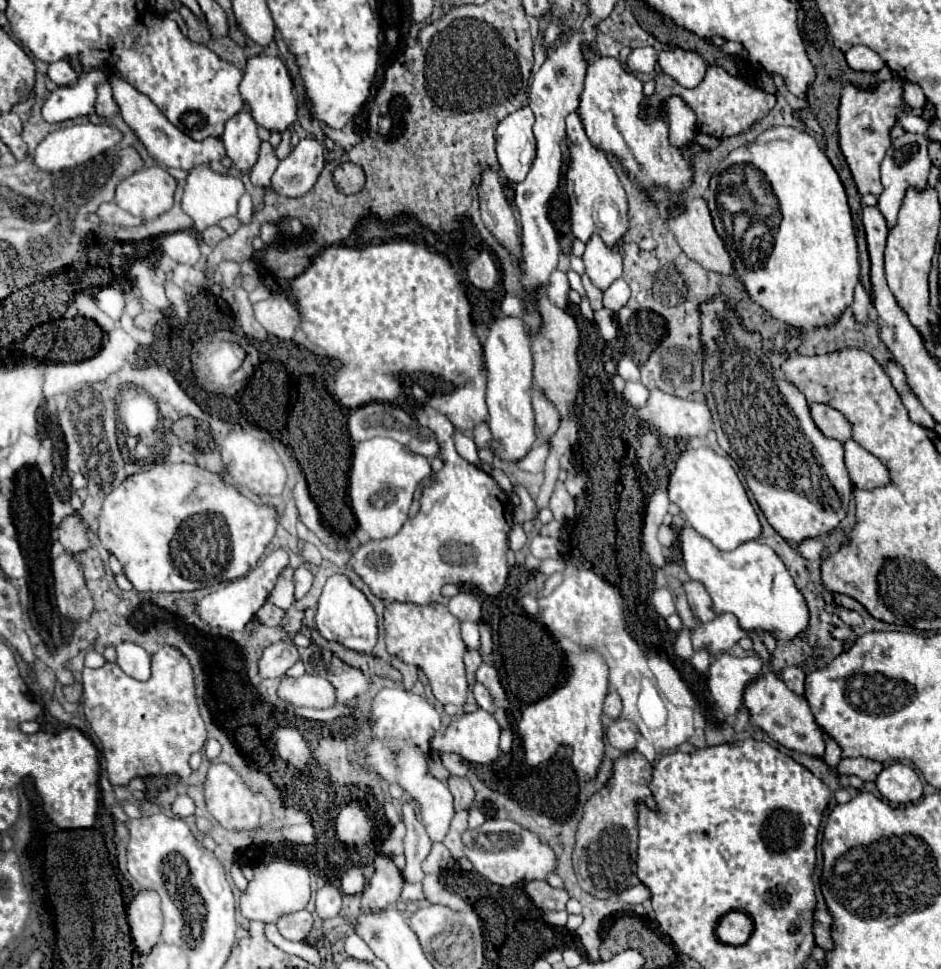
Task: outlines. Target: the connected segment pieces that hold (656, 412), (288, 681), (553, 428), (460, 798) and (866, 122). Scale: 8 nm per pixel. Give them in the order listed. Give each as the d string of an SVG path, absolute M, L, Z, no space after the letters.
M659 389L651 391L649 403L637 409L637 415L671 439L707 437L711 429L711 413L705 403L679 399Z
M305 673L301 677L285 677L279 685L279 697L293 703L293 705L303 705L303 707L313 707L313 709L327 709L337 703L337 693L329 681L323 677Z
M533 389L533 411L535 411L535 425L539 429L539 435L545 441L549 441L559 429L559 415L557 409L545 399L545 395L539 389Z
M451 775L447 779L447 785L455 797L455 809L469 809L471 803L473 803L473 787L471 783L465 779L465 777L457 777L457 775Z
M891 79L885 83L879 83L875 89L863 91L853 85L847 85L841 93L841 107L839 107L839 145L841 151L849 163L849 169L853 173L857 191L861 195L873 193L875 197L881 195L881 175L879 167L885 157L885 151L891 145L889 131L897 121L897 115L903 111L901 107L901 95L903 87L899 79Z

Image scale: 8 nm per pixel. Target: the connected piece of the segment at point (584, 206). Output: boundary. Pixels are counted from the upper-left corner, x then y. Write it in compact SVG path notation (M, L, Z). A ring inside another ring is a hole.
M571 113L567 117L567 147L571 151L571 161L565 173L565 183L571 203L573 235L587 243L593 233L599 233L607 245L619 245L627 231L625 189L617 179L615 169L609 163L607 155L589 143L577 113Z

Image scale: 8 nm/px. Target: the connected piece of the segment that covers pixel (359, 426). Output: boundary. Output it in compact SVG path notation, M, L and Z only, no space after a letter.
M373 401L369 405L357 407L349 415L347 427L349 427L349 435L351 435L353 443L365 441L365 439L373 439L373 437L391 437L391 439L399 441L401 445L409 447L413 453L419 453L423 457L435 457L439 453L439 445L437 445L437 439L435 439L433 431L429 431L427 427L419 425L417 419L409 417L403 409L393 407L389 403L377 403L377 401Z

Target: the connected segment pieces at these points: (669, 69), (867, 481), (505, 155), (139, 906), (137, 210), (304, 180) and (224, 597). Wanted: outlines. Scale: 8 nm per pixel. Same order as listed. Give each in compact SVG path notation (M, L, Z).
M663 49L659 53L659 65L661 69L671 75L675 81L679 81L683 87L695 87L705 77L705 59L697 51L685 51L685 49Z
M853 439L845 441L845 465L857 489L875 489L889 485L891 481L889 469L883 465L883 461L873 457L873 453L857 445Z
M529 107L517 109L507 115L495 131L495 151L499 165L509 181L519 183L527 177L535 159L535 137L533 127L535 117Z
M141 889L133 897L127 907L127 921L141 953L149 953L161 941L161 899L153 889Z
M153 165L125 177L115 189L115 201L131 215L149 221L173 207L175 187L177 181L165 167Z
M305 137L297 143L287 159L273 173L271 187L279 195L303 197L317 181L325 165L325 147L315 137Z
M283 549L271 551L269 555L265 555L259 563L259 567L255 567L253 571L249 571L245 577L231 581L227 587L223 587L221 591L215 591L211 595L205 595L199 603L197 603L197 611L201 613L203 621L207 621L207 625L211 627L223 627L223 629L231 629L231 631L241 631L257 613L257 609L265 603L267 595L271 593L273 585L277 583L277 575L279 571L289 563L287 553Z

